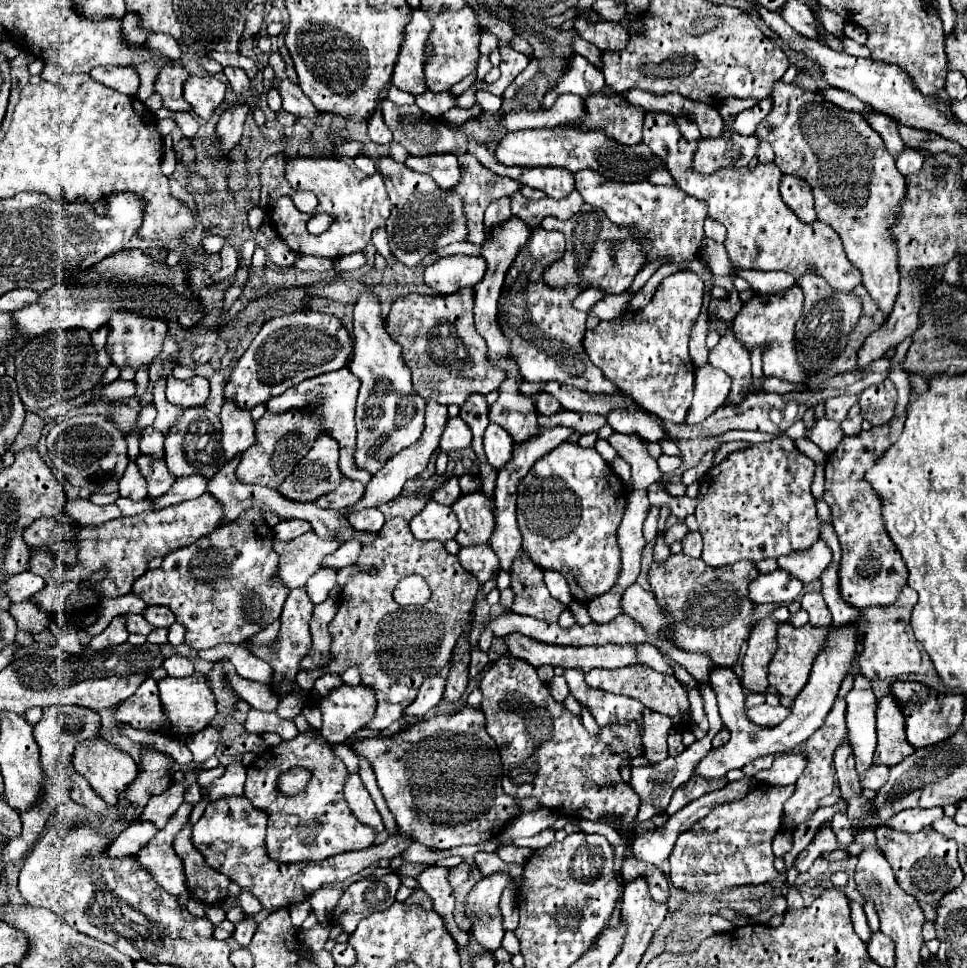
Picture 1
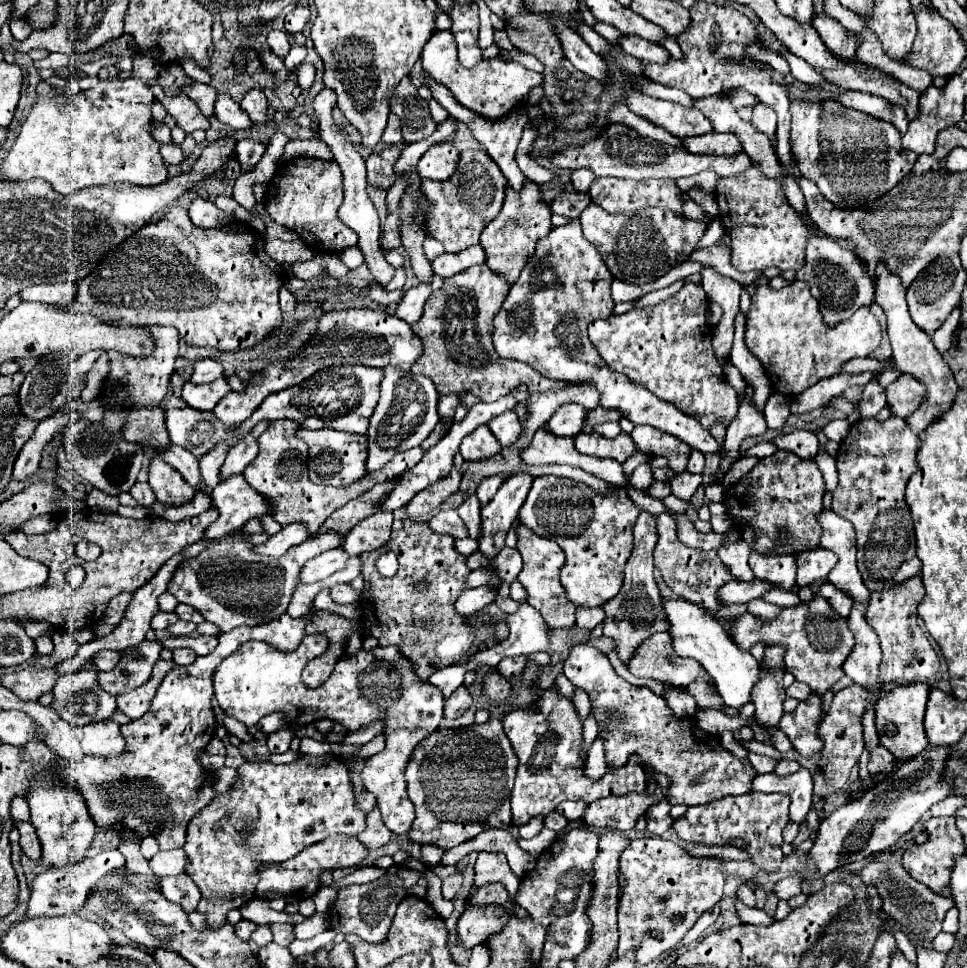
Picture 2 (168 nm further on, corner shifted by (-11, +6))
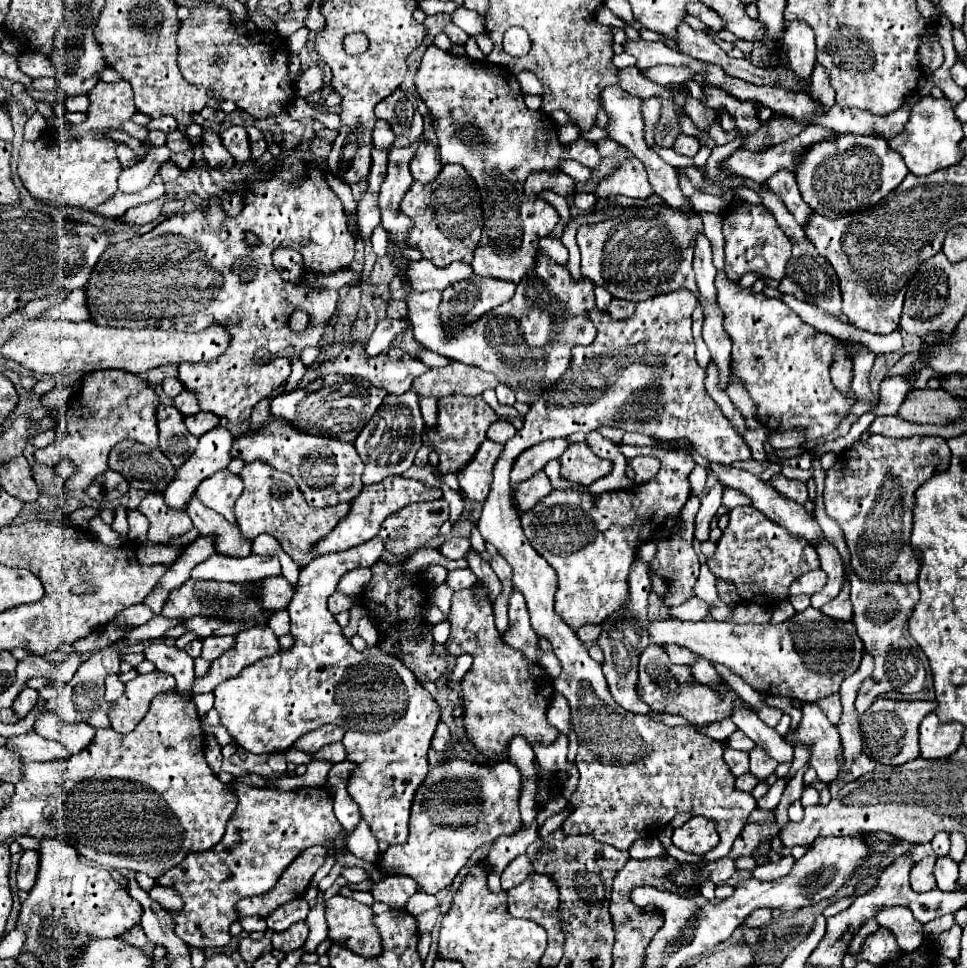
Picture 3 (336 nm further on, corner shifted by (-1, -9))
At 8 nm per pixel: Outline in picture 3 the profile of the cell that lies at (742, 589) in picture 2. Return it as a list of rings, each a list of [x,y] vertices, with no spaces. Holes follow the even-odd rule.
[[[694,597],[694,599],[688,599],[686,603],[678,605],[678,607],[670,607],[670,617],[674,619],[680,619],[680,621],[702,621],[710,615],[710,609],[712,605]]]

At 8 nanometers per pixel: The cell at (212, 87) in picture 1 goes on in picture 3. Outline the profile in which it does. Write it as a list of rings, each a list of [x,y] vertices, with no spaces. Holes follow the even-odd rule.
[[[228,127],[220,133],[220,139],[236,161],[240,163],[250,161],[250,141],[244,127]]]

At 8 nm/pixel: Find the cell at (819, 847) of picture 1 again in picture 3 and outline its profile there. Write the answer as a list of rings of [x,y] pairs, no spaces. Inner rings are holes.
[[[758,909],[758,911],[754,911],[754,913],[746,919],[746,925],[748,925],[748,927],[762,927],[762,925],[766,925],[770,919],[772,919],[772,911],[770,911],[770,909]]]

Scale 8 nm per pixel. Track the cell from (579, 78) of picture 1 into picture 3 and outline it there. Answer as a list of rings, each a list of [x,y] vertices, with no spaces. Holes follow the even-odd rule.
[[[678,135],[672,149],[678,153],[678,155],[686,155],[686,157],[694,157],[698,153],[698,139],[696,137],[690,137],[690,135]]]

